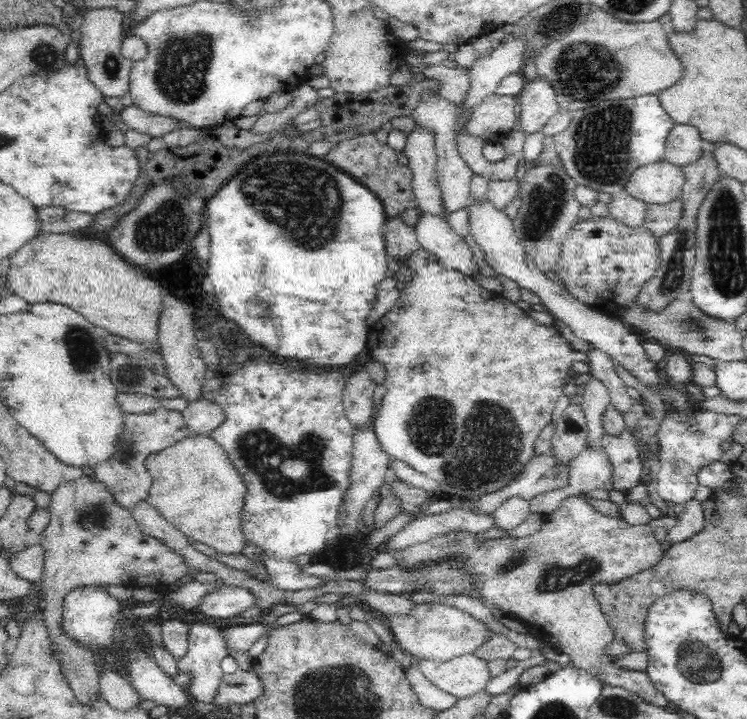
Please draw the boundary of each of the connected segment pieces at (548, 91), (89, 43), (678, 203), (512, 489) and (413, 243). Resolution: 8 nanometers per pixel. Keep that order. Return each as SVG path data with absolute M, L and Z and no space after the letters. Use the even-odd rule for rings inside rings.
M541 78L526 82L522 92L516 97L520 101L518 128L524 136L543 132L544 126L558 112L558 101L554 89Z
M89 9L81 16L79 24L79 58L88 78L108 98L121 98L129 91L129 74L133 60L121 53L122 13L116 9Z
M674 197L671 201L658 204L647 204L646 214L643 222L659 237L668 234L676 228L682 220L684 207L680 197Z
M554 450L535 454L508 486L484 495L474 506L480 511L494 513L495 508L509 496L522 495L530 500L548 491L562 490L570 486L570 466L572 459L562 461Z
M389 217L385 222L384 236L386 250L391 258L404 260L412 249L421 246L416 236L415 226L406 223L402 217Z

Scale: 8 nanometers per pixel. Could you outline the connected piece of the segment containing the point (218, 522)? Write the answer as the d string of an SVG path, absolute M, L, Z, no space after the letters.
M188 435L149 454L145 467L151 478L148 503L172 521L184 536L206 543L226 556L242 553L246 540L237 528L237 516L246 487L230 455L212 435Z

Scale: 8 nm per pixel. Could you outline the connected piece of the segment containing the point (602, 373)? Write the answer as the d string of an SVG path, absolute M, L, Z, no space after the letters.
M594 348L588 351L588 358L589 373L607 388L610 400L624 415L632 407L633 401L626 393L622 379L614 371L613 360L610 360L601 350Z

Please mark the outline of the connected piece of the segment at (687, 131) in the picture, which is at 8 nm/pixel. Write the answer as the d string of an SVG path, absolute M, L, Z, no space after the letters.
M675 124L666 140L664 159L679 167L690 166L702 158L705 141L698 127Z

